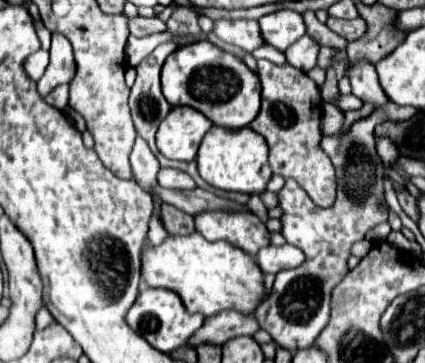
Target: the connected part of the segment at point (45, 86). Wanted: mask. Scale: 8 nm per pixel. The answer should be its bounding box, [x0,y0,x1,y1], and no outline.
[37,35,75,97]

